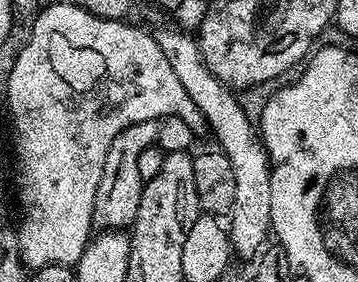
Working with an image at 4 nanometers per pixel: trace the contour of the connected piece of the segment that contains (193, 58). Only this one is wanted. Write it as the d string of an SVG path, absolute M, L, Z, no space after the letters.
M178 29L153 30L160 51L164 51L164 59L172 63L172 71L176 71L176 79L184 83L184 91L196 103L207 126L218 136L221 152L231 161L232 174L235 175L236 199L228 216L228 232L230 247L235 254L242 257L257 258L263 252L266 240L271 240L272 230L272 179L270 178L270 157L266 154L259 130L246 118L242 105L233 97L231 88L224 84L208 67L198 50L198 42L193 36L188 37Z

